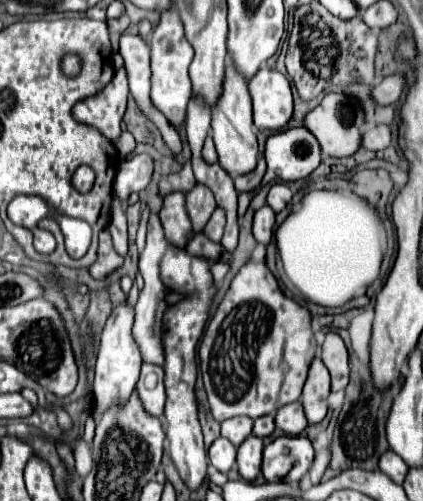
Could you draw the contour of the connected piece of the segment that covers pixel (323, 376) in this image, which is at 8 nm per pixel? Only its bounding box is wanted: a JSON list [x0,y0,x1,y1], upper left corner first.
[300,355,330,423]

